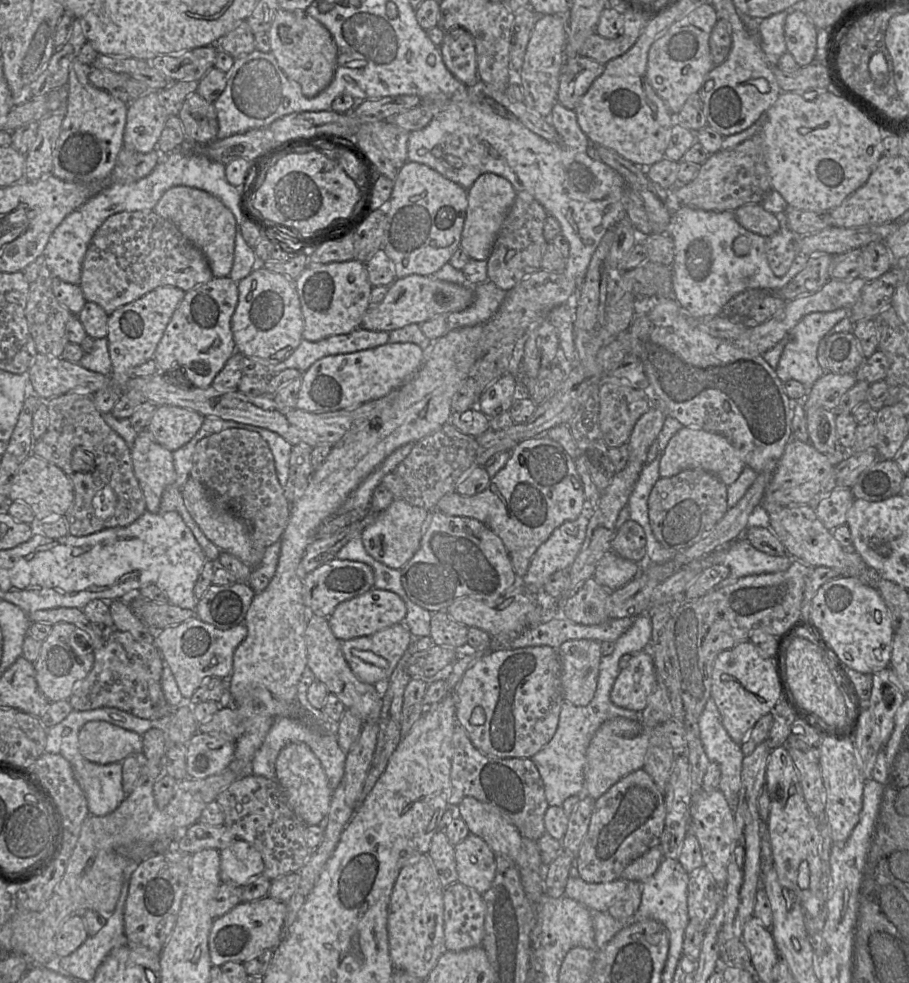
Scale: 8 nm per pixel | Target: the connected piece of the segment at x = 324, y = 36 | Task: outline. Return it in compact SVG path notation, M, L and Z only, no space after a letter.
M279 8L268 31L270 52L285 75L297 82L302 94L315 97L333 80L337 67L337 45L330 32L303 10L288 11Z

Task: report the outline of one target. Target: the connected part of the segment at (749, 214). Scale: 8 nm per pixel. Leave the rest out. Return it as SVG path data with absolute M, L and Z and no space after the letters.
M747 204L733 212L742 227L761 236L769 237L780 228L775 214L766 211L761 204Z

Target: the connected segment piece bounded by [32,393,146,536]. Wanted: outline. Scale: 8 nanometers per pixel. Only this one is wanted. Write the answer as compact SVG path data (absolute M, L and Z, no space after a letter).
M68 393L47 402L49 425L46 433L32 447L32 454L58 466L69 477L74 489L74 501L64 515L68 532L85 536L106 528L123 527L134 522L146 511L143 492L135 477L132 449L104 420L96 409L94 394Z

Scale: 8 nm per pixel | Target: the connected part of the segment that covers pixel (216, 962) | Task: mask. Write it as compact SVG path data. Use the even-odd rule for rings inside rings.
M266 896L256 901L241 902L225 915L216 918L208 937L212 965L221 967L228 962L244 963L265 950L274 950L281 942L286 911L286 903Z

